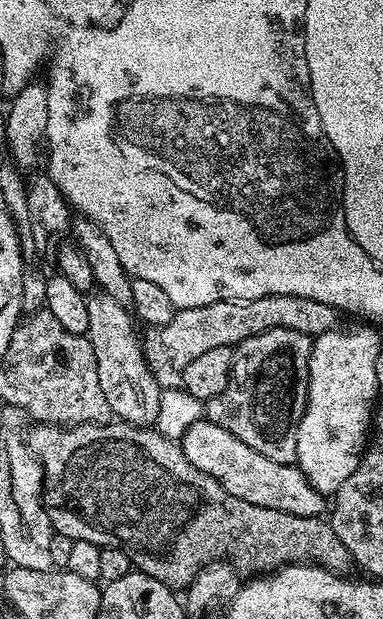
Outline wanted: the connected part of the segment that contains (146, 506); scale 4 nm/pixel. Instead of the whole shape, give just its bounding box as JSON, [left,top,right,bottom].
[26,419,350,587]

